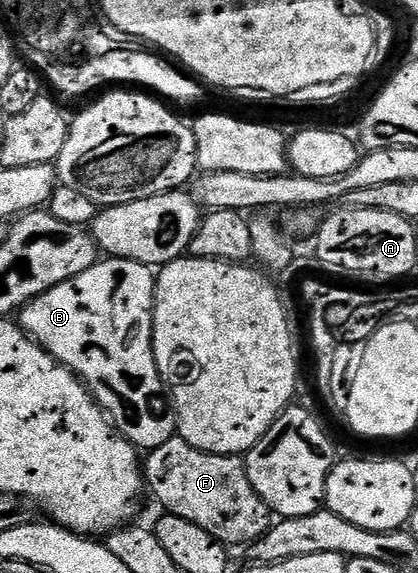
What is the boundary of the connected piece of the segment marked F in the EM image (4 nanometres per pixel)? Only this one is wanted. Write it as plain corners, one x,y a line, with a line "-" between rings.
175,435
167,443
148,450
143,461
143,481
157,496
165,513
174,513
195,527
203,527
207,535
227,547
248,547
269,530
271,510
268,503
251,487
251,479
240,456
208,453
191,447

